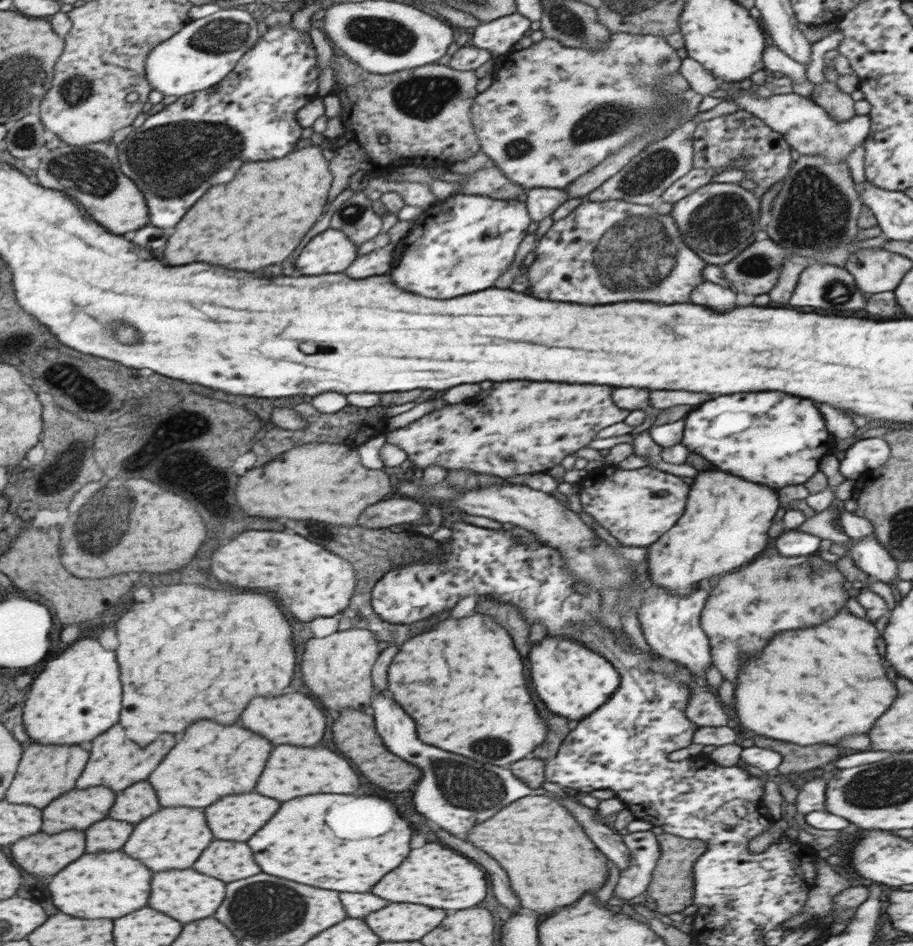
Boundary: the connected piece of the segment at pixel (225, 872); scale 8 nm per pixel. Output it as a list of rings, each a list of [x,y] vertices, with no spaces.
[[[213,839],[193,868],[226,884],[262,873],[248,844],[231,840]]]

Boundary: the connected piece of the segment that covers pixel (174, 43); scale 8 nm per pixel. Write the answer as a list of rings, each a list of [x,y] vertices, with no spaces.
[[[221,8],[206,18],[190,20],[177,34],[158,44],[147,59],[148,79],[154,84],[154,90],[166,96],[206,90],[226,78],[240,58],[256,47],[258,40],[261,40],[258,26],[248,12]]]

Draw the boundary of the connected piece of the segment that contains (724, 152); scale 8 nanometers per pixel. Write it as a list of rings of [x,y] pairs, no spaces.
[[[732,110],[730,114],[697,124],[693,132],[693,168],[723,168],[739,156],[747,158],[741,170],[746,180],[752,180],[758,186],[758,194],[766,193],[776,182],[785,178],[794,167],[796,157],[782,134],[748,111]]]

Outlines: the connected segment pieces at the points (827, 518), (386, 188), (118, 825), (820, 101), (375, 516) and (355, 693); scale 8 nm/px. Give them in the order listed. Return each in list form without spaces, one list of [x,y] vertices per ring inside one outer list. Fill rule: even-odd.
[[[836,500],[830,507],[822,512],[816,512],[816,515],[807,520],[801,526],[796,528],[796,531],[811,534],[818,538],[832,540],[836,545],[849,546],[850,539],[847,535],[841,532],[838,525],[838,515],[842,508],[842,503]]]
[[[382,176],[370,178],[368,191],[371,190],[382,193],[397,192],[406,205],[419,206],[424,211],[438,202],[426,182],[390,181]]]
[[[102,820],[102,824],[94,824],[94,828],[90,828],[90,832],[86,832],[86,836],[90,836],[90,852],[114,852],[120,850],[126,840],[132,834],[132,826],[120,820]]]
[[[825,81],[822,84],[813,84],[814,88],[808,96],[818,106],[825,108],[837,121],[852,118],[854,100],[849,94],[842,92],[837,83]]]
[[[391,495],[363,510],[357,524],[364,528],[386,528],[394,524],[420,522],[424,512],[424,502],[409,497]]]
[[[363,628],[346,629],[326,638],[308,640],[306,652],[302,654],[302,680],[310,684],[310,692],[318,696],[318,704],[324,704],[332,710],[354,708],[366,710],[370,706],[374,686],[370,680],[370,670],[378,658],[378,642],[373,631]],[[346,696],[344,700],[334,700]]]

